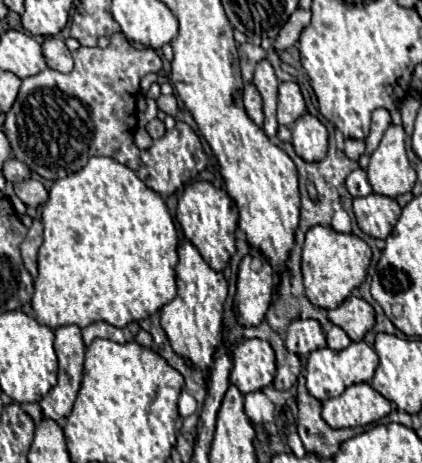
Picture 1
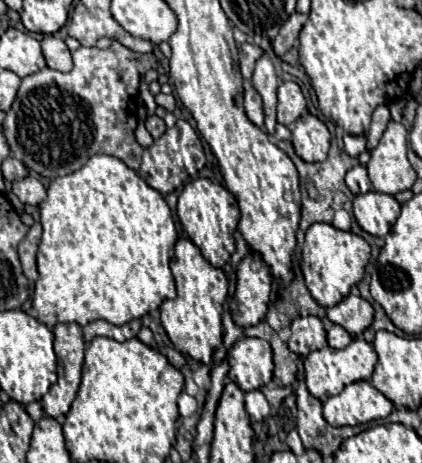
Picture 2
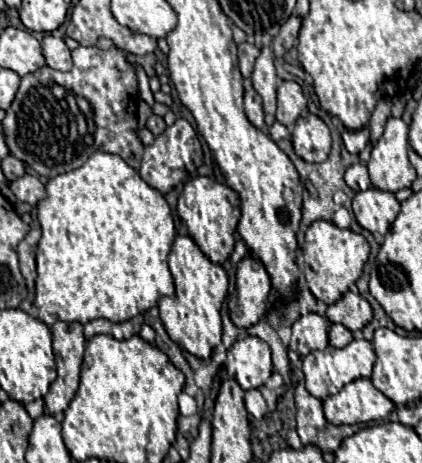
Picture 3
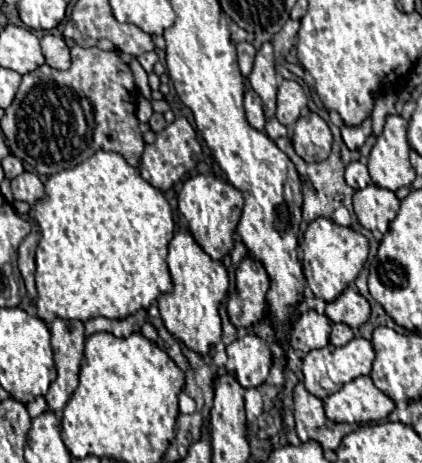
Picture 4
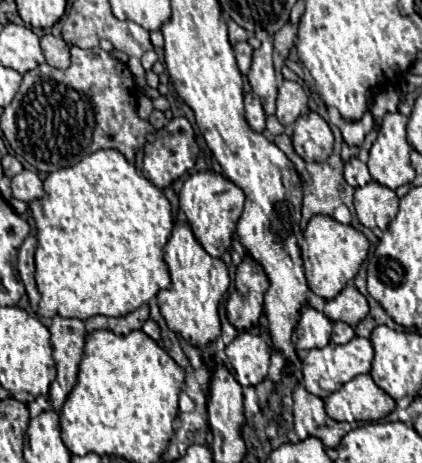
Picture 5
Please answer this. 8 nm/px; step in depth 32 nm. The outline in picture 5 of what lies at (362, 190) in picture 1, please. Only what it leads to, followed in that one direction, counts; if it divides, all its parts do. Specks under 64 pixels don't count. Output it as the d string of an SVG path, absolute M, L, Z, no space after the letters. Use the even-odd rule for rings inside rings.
M350 158L350 160L346 162L346 166L344 166L344 178L346 178L346 182L348 182L350 186L354 186L354 188L364 186L364 184L368 184L368 180L370 180L368 166L366 166L362 160L358 160L358 158Z

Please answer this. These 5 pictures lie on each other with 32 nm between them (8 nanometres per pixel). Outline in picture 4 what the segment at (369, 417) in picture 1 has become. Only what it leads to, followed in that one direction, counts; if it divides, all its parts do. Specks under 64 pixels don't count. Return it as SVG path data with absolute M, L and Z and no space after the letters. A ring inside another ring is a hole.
M358 376L330 394L324 410L334 422L378 422L394 410L394 400L378 390L370 376Z

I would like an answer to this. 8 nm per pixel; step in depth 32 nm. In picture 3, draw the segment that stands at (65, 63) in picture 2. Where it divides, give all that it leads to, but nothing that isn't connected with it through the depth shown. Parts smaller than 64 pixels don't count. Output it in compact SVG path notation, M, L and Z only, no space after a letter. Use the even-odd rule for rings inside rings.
M46 34L42 38L42 54L46 58L46 64L54 70L70 70L72 68L72 58L70 58L70 50L64 44L62 38L56 38L52 34Z

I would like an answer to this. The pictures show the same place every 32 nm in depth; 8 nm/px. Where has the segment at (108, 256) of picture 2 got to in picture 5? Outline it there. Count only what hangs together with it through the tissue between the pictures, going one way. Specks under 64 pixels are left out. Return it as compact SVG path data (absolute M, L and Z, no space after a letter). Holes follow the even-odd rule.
M96 150L74 166L50 172L44 180L44 196L30 202L36 222L36 284L42 294L40 318L80 318L96 314L124 316L150 302L160 290L170 288L170 274L164 262L162 246L172 232L170 202L138 168L126 160L120 150Z

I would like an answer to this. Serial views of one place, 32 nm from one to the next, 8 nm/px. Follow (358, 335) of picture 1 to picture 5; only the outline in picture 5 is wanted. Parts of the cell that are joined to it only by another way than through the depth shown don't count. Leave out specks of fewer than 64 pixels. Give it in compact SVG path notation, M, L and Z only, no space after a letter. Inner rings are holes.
M348 284L338 296L334 296L332 300L326 300L324 314L332 322L346 322L346 324L356 326L360 320L366 318L366 314L368 314L368 302L358 292L356 286Z

